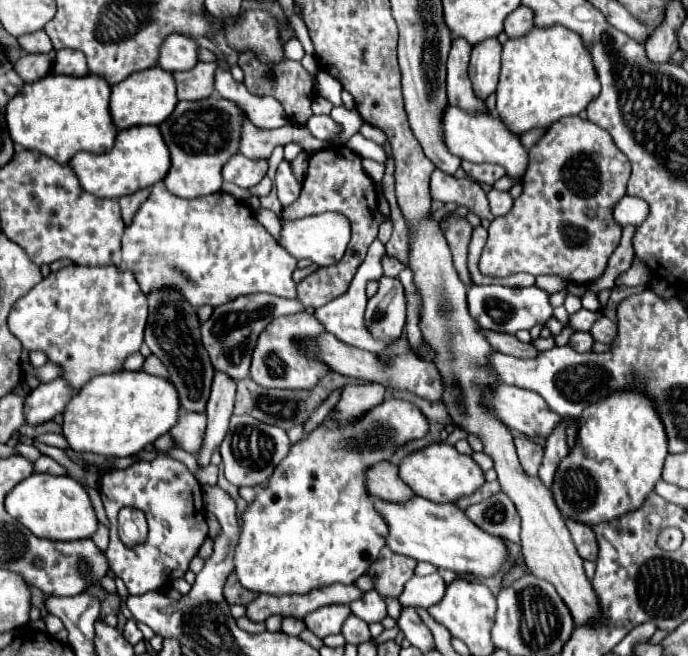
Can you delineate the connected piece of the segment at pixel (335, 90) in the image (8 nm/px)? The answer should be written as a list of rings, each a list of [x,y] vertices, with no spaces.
[[[321,70],[317,76],[318,80],[318,93],[320,96],[326,98],[330,101],[334,106],[343,105],[341,93],[342,86],[340,82],[328,72]]]

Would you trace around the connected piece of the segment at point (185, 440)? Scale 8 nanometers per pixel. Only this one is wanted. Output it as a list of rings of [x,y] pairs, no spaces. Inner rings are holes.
[[[184,412],[178,420],[178,424],[170,430],[174,434],[174,440],[178,446],[190,454],[198,454],[198,446],[202,446],[202,440],[206,429],[206,414],[200,412]]]

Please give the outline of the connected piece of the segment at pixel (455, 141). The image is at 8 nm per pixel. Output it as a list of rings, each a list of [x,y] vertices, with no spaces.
[[[448,104],[442,114],[442,140],[446,148],[462,160],[500,164],[512,178],[520,178],[526,172],[528,152],[520,144],[520,138],[514,138],[514,134],[502,126],[502,120],[490,112],[466,112],[458,106]]]

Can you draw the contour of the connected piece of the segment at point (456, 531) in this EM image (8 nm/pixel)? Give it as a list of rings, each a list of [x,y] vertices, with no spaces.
[[[370,496],[374,510],[384,518],[388,526],[386,546],[396,554],[410,556],[414,560],[424,560],[434,564],[436,568],[446,568],[456,572],[458,576],[474,574],[474,576],[492,576],[502,568],[502,562],[508,554],[504,542],[496,536],[486,534],[474,522],[470,522],[462,510],[454,504],[436,504],[426,502],[426,498],[412,496],[406,502],[386,502],[382,498]]]

